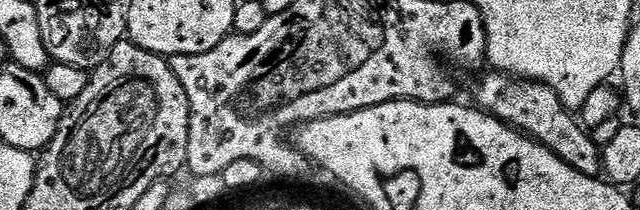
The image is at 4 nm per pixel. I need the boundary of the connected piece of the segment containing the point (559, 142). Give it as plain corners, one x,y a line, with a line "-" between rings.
496,70
490,73
490,76
483,77
477,84
476,107
547,146
559,158
563,158
567,166
579,170
579,174
595,177
602,175
602,149
592,135
578,123
574,113
562,106
555,90
551,90
546,84
538,84
535,80
510,78

